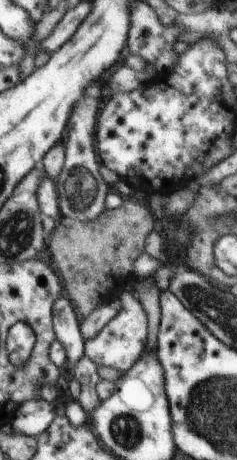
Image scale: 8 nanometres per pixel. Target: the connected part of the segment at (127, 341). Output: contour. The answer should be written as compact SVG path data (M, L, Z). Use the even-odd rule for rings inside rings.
M123 291L117 299L121 305L119 312L91 340L84 342L83 355L87 355L99 368L111 366L126 373L141 358L147 334L146 314L131 292Z

